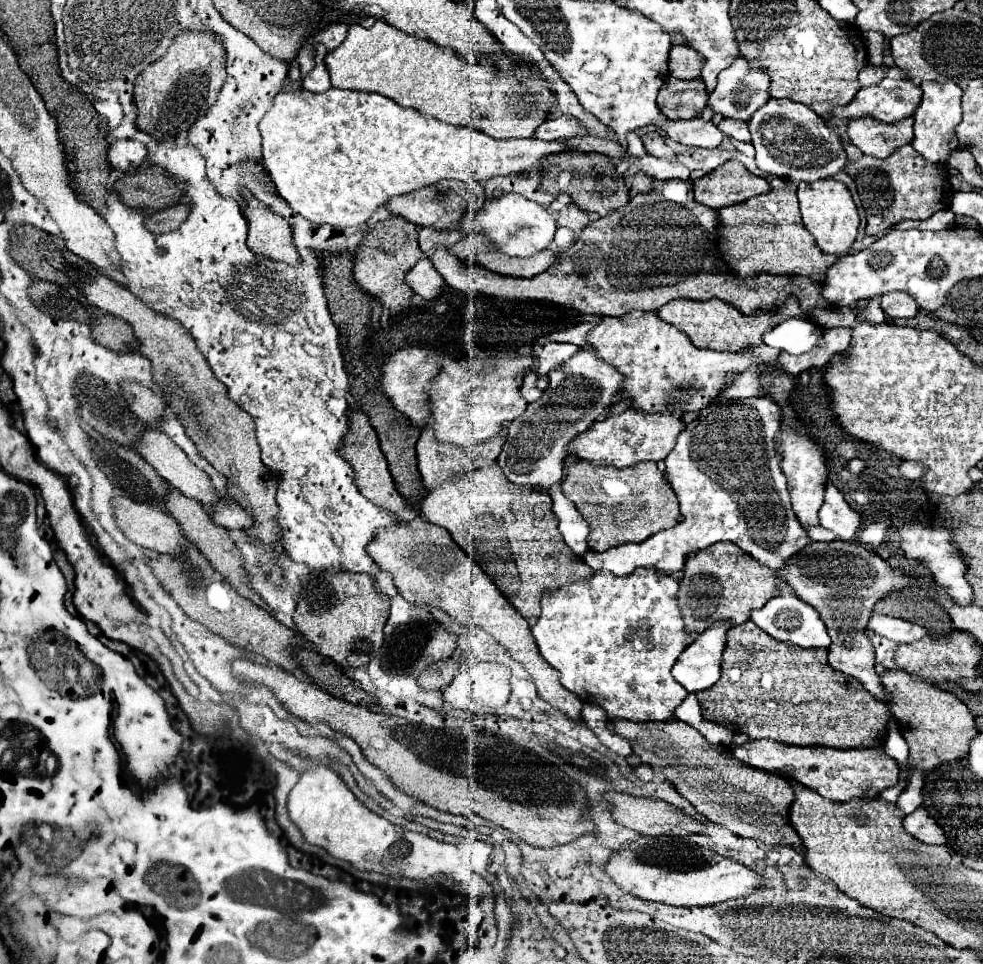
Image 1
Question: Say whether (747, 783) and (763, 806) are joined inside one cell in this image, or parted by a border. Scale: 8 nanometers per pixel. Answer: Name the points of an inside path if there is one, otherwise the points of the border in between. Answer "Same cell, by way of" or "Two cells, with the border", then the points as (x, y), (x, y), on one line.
Same cell, by way of (760, 790)

